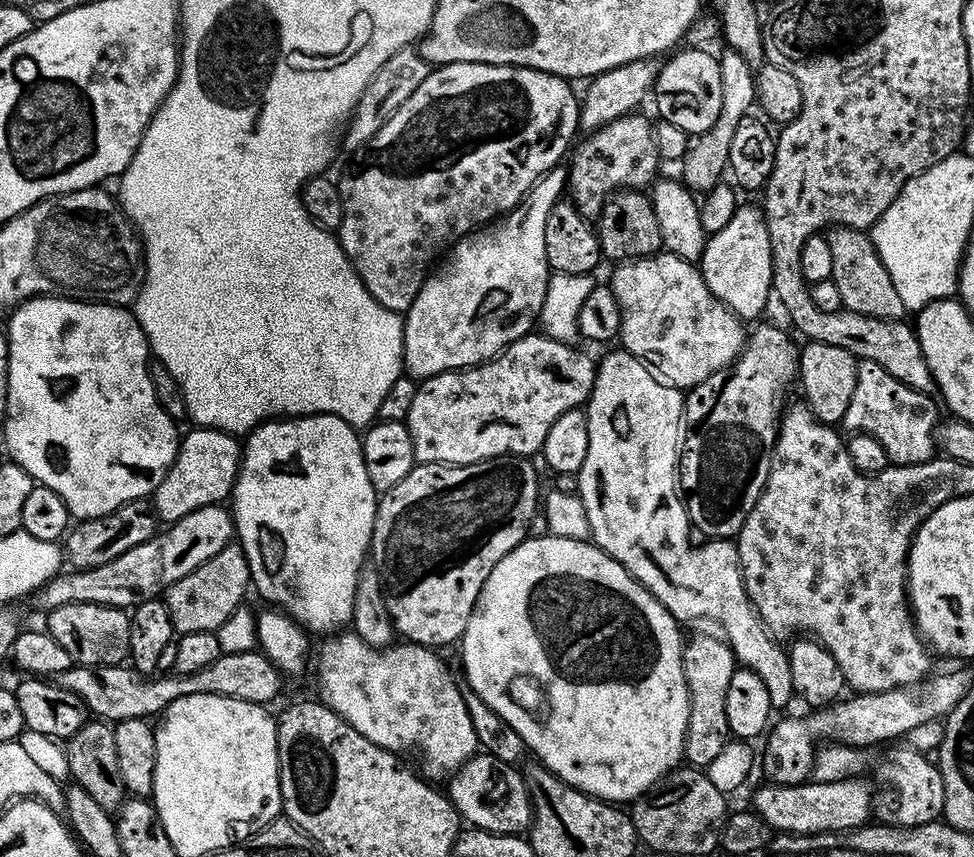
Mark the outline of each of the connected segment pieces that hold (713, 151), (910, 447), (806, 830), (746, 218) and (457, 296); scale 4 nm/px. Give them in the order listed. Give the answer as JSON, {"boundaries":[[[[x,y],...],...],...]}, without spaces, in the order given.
{"boundaries":[[[[728,50],[725,53],[725,56],[719,57],[722,70],[724,113],[709,132],[695,137],[694,143],[689,147],[682,161],[682,167],[684,167],[682,183],[694,194],[709,194],[725,179],[726,173],[729,171],[730,146],[734,146],[734,134],[738,134],[741,124],[745,123],[746,117],[749,115],[747,112],[751,110],[752,104],[754,108],[757,103],[758,76],[753,65],[734,51]]],[[[862,360],[854,372],[852,401],[842,424],[843,427],[873,436],[884,447],[884,452],[892,459],[889,461],[893,465],[929,464],[938,456],[938,425],[941,420],[936,402],[925,392],[919,392],[898,382],[898,378],[882,370],[878,362]]],[[[850,779],[840,782],[820,784],[805,782],[785,786],[783,784],[769,783],[768,788],[760,788],[756,792],[756,805],[754,811],[761,816],[777,833],[791,832],[793,836],[817,836],[827,832],[848,832],[851,828],[862,828],[874,816],[874,792],[864,785],[863,779]]],[[[740,206],[724,230],[710,236],[704,256],[698,262],[700,273],[714,298],[725,304],[741,321],[759,321],[773,299],[772,247],[770,230],[759,207]]],[[[559,167],[541,176],[514,211],[476,229],[469,236],[463,236],[452,245],[447,253],[448,261],[444,265],[441,263],[425,279],[414,306],[406,313],[404,366],[409,377],[423,382],[431,376],[441,376],[444,372],[463,372],[466,368],[479,368],[481,364],[496,359],[514,342],[529,335],[537,327],[540,311],[546,302],[550,279],[546,258],[546,222],[554,206],[561,203],[563,196],[560,195],[563,192],[565,195],[566,172],[563,167]]]]}

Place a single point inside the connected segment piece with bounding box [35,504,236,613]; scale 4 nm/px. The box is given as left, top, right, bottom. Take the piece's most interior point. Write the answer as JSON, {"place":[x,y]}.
{"place":[145,573]}

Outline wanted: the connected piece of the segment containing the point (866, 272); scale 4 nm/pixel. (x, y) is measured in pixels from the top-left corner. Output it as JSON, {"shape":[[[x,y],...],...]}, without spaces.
{"shape":[[[836,226],[827,233],[826,239],[830,254],[834,254],[831,280],[838,286],[843,307],[847,311],[879,320],[903,321],[906,316],[904,303],[902,298],[898,298],[898,290],[894,290],[894,282],[890,282],[890,274],[874,246],[871,235],[858,228]]]}

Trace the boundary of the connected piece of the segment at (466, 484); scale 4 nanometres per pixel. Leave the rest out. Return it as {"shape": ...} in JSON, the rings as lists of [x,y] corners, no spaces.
{"shape":[[[499,456],[496,460],[484,460],[480,464],[421,464],[413,468],[412,473],[394,490],[383,493],[376,505],[376,521],[374,522],[374,538],[372,539],[371,563],[380,576],[380,585],[384,588],[384,601],[388,607],[388,613],[392,619],[397,633],[405,641],[413,644],[421,644],[423,648],[441,650],[447,644],[463,641],[464,631],[474,614],[474,606],[498,562],[506,558],[512,551],[529,539],[532,528],[532,519],[537,519],[538,509],[542,504],[542,491],[540,492],[540,476],[532,465],[531,459],[522,456]]]}

